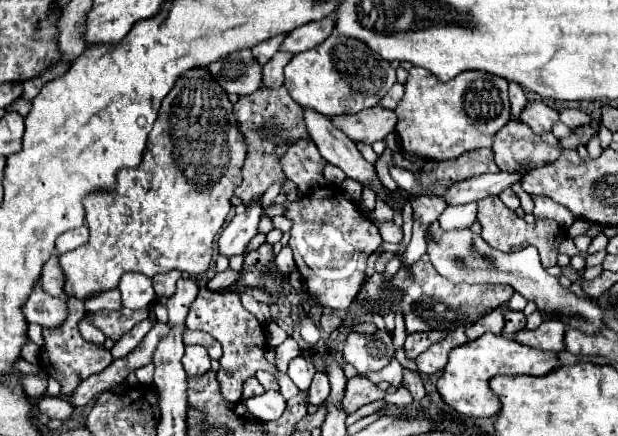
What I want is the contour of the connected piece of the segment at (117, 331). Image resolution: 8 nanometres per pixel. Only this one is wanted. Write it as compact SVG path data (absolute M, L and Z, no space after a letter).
M121 308L117 312L95 312L89 314L89 320L105 332L105 336L119 340L123 334L127 334L135 324L143 322L149 316L149 310L129 310L129 308Z

